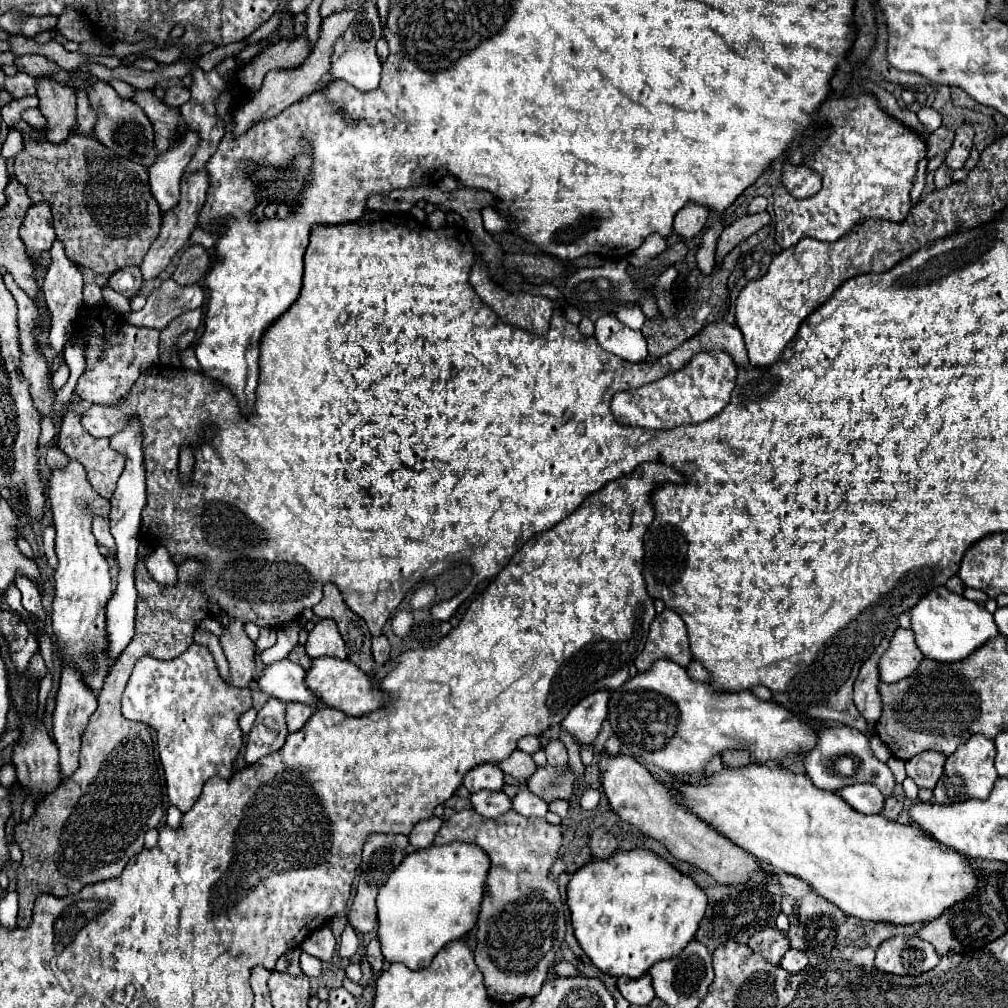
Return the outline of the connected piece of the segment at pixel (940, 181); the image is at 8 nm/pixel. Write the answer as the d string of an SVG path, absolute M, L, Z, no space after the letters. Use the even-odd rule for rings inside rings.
M942 164L942 166L934 172L934 184L936 184L936 188L948 186L948 184L952 182L952 172L954 172L954 170L950 170L950 166Z

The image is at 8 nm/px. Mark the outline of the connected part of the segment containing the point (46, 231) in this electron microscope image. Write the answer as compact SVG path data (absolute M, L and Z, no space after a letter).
M48 204L30 206L20 226L20 238L26 246L30 262L34 262L34 266L38 268L48 268L50 266L50 246L56 240Z

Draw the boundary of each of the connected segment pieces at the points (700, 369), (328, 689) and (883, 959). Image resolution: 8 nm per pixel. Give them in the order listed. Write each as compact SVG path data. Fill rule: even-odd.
M700 352L682 370L672 372L636 390L618 392L612 400L612 414L624 426L670 430L682 424L698 424L716 416L730 400L736 382L736 364L724 352Z
M314 658L312 666L306 670L306 688L310 688L324 706L342 710L348 716L362 716L378 710L384 704L382 700L386 700L386 696L374 686L370 676L366 676L350 660L338 658Z
M916 934L912 936L898 936L898 938L888 938L878 946L876 950L876 968L890 972L890 974L922 974L932 970L938 964L940 956L936 954L934 946L930 942L918 938Z

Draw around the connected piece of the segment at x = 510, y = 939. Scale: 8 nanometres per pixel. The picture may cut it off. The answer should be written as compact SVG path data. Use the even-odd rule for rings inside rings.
M460 810L444 820L442 830L434 838L434 844L450 842L476 844L490 858L474 950L488 996L498 1004L536 996L566 930L558 882L548 878L548 870L562 844L560 826L552 826L544 818L526 818L514 810L498 818L486 818L474 810Z

